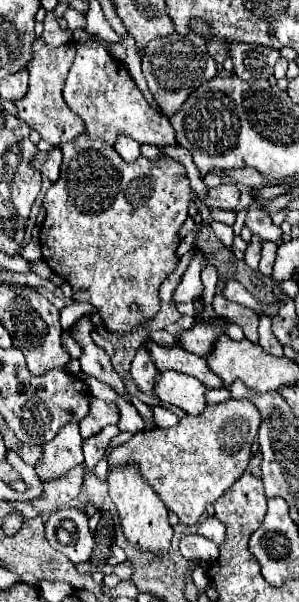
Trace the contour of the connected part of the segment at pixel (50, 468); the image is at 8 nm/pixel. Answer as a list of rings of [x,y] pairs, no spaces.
[[[70,422],[52,442],[42,446],[42,458],[36,462],[36,474],[42,482],[52,482],[82,464],[82,460],[82,436],[78,432],[78,424]]]

